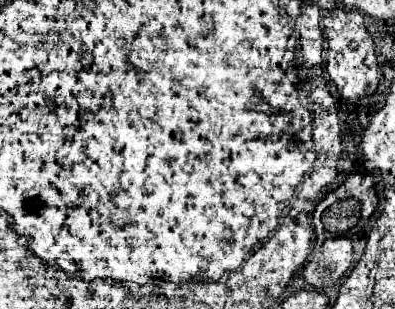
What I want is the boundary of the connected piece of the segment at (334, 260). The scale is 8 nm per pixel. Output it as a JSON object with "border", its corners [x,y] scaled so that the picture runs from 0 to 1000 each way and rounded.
{"border":[[[881,764],[830,770],[815,796],[800,796],[765,874],[780,926],[800,945],[846,932],[891,854],[891,790]]]}

